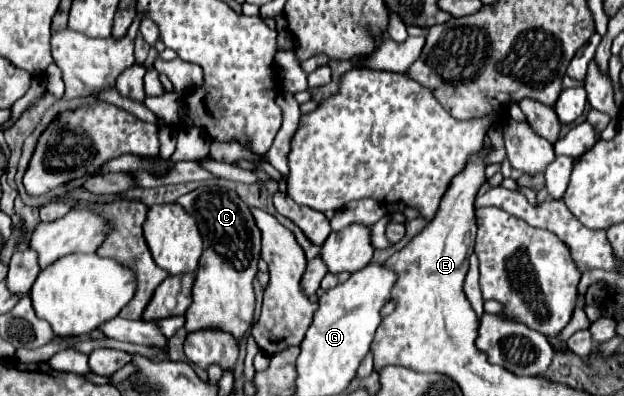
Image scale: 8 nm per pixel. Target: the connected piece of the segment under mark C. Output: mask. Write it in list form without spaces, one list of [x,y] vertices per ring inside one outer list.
[[[202,185],[182,195],[176,203],[192,215],[204,239],[204,251],[192,287],[192,305],[186,311],[186,329],[198,331],[216,327],[232,333],[240,341],[254,315],[252,281],[258,273],[260,229],[256,227],[248,205],[236,195],[236,191],[220,185]]]

